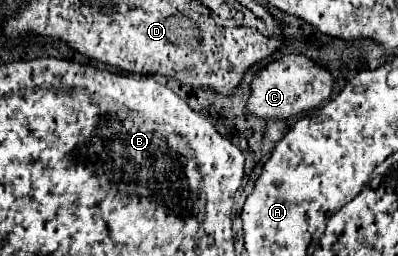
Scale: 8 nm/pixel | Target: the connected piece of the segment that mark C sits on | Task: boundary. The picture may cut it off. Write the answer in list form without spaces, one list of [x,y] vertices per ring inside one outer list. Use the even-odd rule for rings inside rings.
[[[286,55],[280,61],[272,61],[254,77],[252,95],[248,99],[248,113],[262,119],[288,119],[296,113],[314,109],[322,101],[330,99],[332,83],[334,79],[330,71],[318,67],[314,61],[302,55]]]

